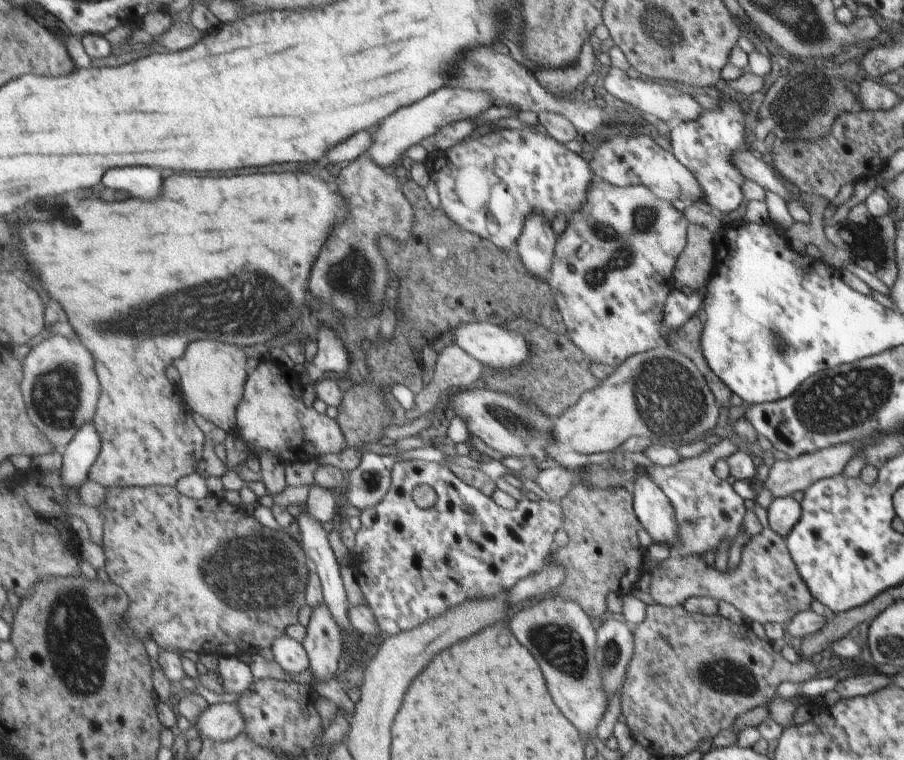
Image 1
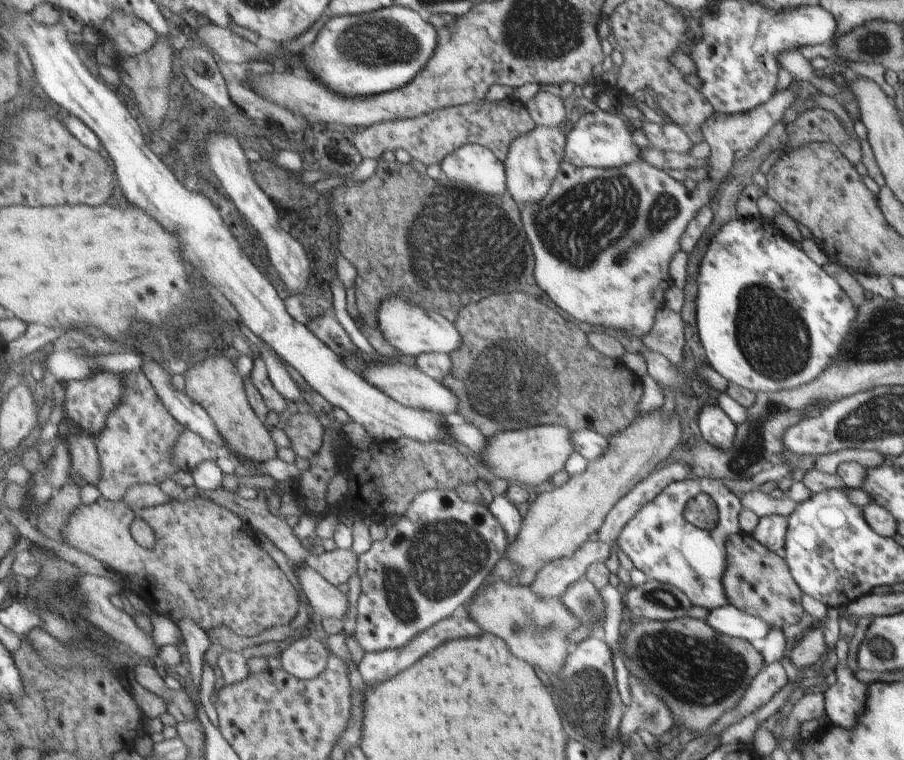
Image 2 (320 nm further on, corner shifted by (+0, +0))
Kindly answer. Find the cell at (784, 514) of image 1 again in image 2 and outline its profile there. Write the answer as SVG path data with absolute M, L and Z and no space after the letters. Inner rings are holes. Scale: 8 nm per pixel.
M770 515L760 517L756 528L749 534L754 540L784 558L787 517Z

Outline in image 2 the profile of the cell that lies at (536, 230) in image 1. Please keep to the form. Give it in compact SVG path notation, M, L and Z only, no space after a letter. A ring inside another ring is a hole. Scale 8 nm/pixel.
M536 125L530 132L517 136L511 142L503 165L506 173L507 192L516 200L522 210L526 203L541 201L548 192L559 166L565 147L565 135L560 127Z

